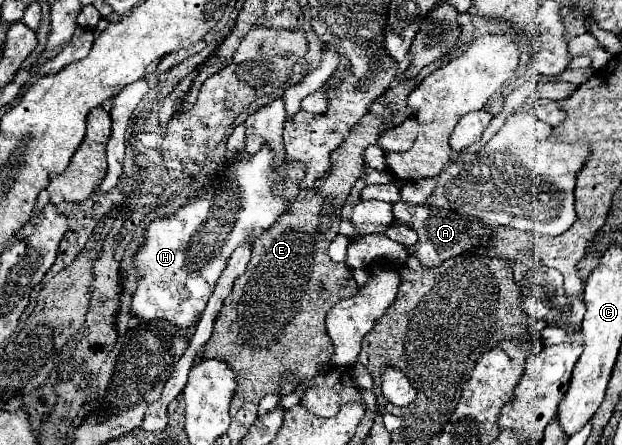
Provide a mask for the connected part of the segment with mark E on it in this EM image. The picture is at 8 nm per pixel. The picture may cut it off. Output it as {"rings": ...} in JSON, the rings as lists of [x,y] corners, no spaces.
{"rings":[[[366,113],[362,121],[358,121],[358,125],[350,131],[346,141],[332,153],[330,169],[320,179],[316,179],[312,189],[302,189],[290,209],[254,241],[248,269],[234,281],[232,293],[226,297],[224,307],[216,317],[214,333],[204,347],[204,357],[218,357],[220,361],[226,361],[238,375],[238,389],[230,405],[232,415],[248,401],[258,405],[260,399],[268,393],[288,395],[296,389],[298,383],[314,377],[322,365],[330,363],[330,337],[326,337],[324,327],[326,313],[342,297],[350,297],[350,293],[356,293],[358,285],[348,279],[346,263],[330,261],[328,245],[338,235],[340,211],[344,207],[344,201],[362,175],[364,149],[378,143],[378,135],[384,131],[384,127],[386,125],[382,117]]]}

